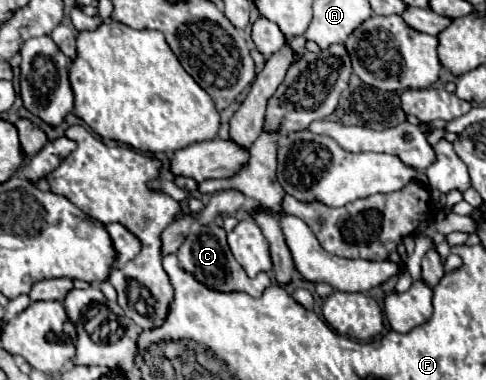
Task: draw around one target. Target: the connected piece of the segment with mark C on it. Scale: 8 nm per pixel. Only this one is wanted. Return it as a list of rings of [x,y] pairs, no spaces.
[[[201,225],[195,227],[193,233],[187,235],[187,239],[181,243],[179,251],[177,251],[179,263],[181,267],[185,267],[185,271],[193,273],[201,283],[217,289],[217,291],[245,291],[253,297],[261,295],[261,291],[271,283],[267,273],[259,273],[255,279],[247,277],[243,267],[235,261],[229,245],[227,245],[227,233],[223,227],[217,225]]]

